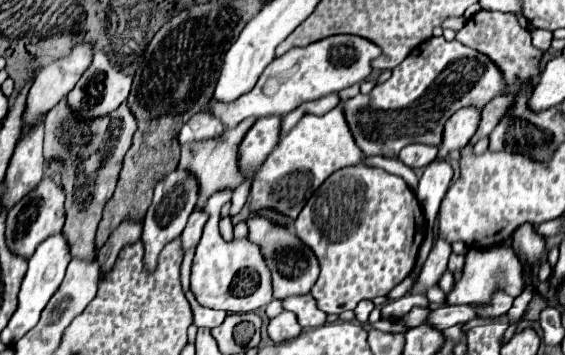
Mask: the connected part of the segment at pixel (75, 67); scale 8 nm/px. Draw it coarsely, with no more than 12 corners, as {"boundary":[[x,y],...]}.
{"boundary":[[94,42],[44,66],[28,94],[24,126],[44,116],[80,80]]}

